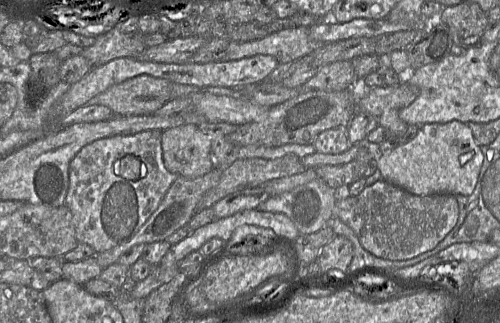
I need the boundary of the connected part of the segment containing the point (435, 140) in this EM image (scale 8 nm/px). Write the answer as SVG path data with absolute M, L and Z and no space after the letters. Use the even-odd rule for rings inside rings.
M451 121L420 126L413 139L379 157L378 170L383 180L413 195L469 196L475 190L483 162L484 154L470 127L460 121Z

